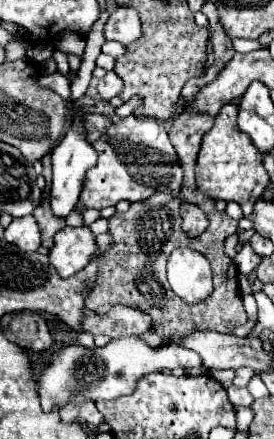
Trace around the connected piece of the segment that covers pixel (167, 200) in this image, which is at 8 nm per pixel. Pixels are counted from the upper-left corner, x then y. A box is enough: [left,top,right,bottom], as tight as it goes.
[85,114,247,336]

